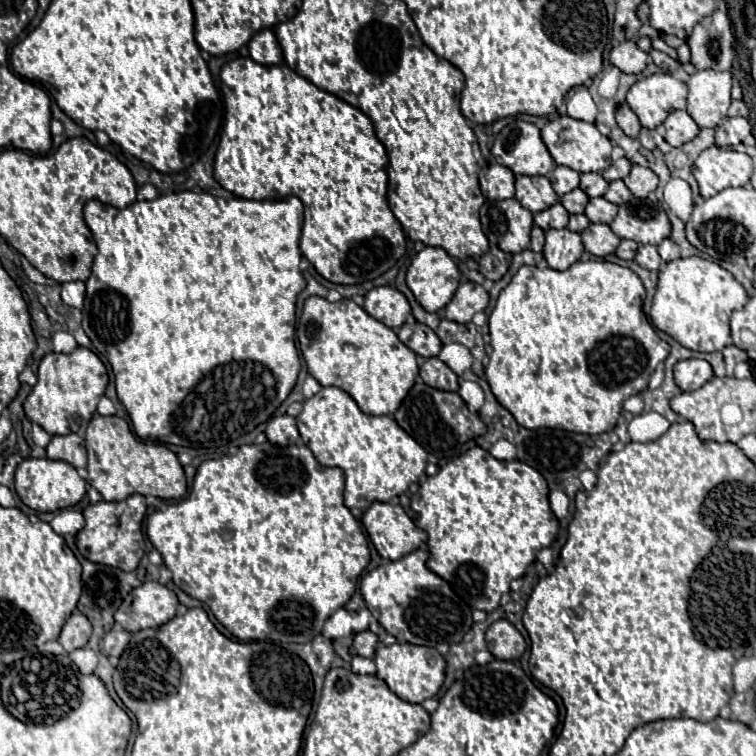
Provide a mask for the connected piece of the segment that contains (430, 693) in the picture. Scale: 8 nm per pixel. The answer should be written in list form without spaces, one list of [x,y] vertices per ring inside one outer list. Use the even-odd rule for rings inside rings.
[[[380,644],[374,660],[378,666],[376,676],[382,678],[388,684],[388,688],[406,702],[420,704],[426,698],[434,698],[446,678],[446,662],[436,648],[414,644],[392,644],[392,646]]]

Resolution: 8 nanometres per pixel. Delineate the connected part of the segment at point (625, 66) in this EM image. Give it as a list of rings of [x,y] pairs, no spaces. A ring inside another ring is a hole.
[[[624,40],[610,52],[610,62],[626,74],[640,74],[646,68],[648,52],[638,48],[634,40]]]

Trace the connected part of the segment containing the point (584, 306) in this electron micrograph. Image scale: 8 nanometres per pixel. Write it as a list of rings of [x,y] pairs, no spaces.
[[[588,260],[588,262],[576,262],[568,270],[552,270],[552,268],[536,268],[536,266],[522,266],[510,280],[510,284],[500,292],[498,302],[488,318],[490,324],[490,344],[492,344],[492,354],[488,358],[488,364],[484,368],[486,380],[496,396],[496,400],[516,418],[516,422],[524,428],[562,428],[570,432],[582,432],[582,434],[602,434],[608,432],[616,426],[616,420],[622,412],[622,404],[628,396],[640,394],[648,386],[650,374],[656,370],[660,362],[664,362],[670,354],[668,342],[658,338],[656,330],[650,326],[646,314],[642,312],[642,302],[644,302],[646,290],[642,286],[642,280],[630,270],[614,262],[604,262],[604,260]]]

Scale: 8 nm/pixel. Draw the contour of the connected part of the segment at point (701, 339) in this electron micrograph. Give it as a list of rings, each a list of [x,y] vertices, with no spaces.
[[[700,256],[678,258],[668,262],[658,276],[650,318],[658,330],[666,332],[682,346],[698,352],[716,352],[732,344],[728,320],[736,308],[746,304],[746,300],[748,294],[742,284],[716,262]]]

